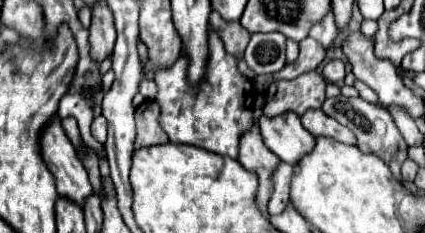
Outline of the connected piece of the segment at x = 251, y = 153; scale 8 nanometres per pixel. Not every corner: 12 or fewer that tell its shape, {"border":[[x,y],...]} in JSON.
{"border":[[254,124],[240,136],[238,162],[258,174],[258,204],[266,212],[272,192],[270,174],[278,166],[276,154],[264,144]]}

